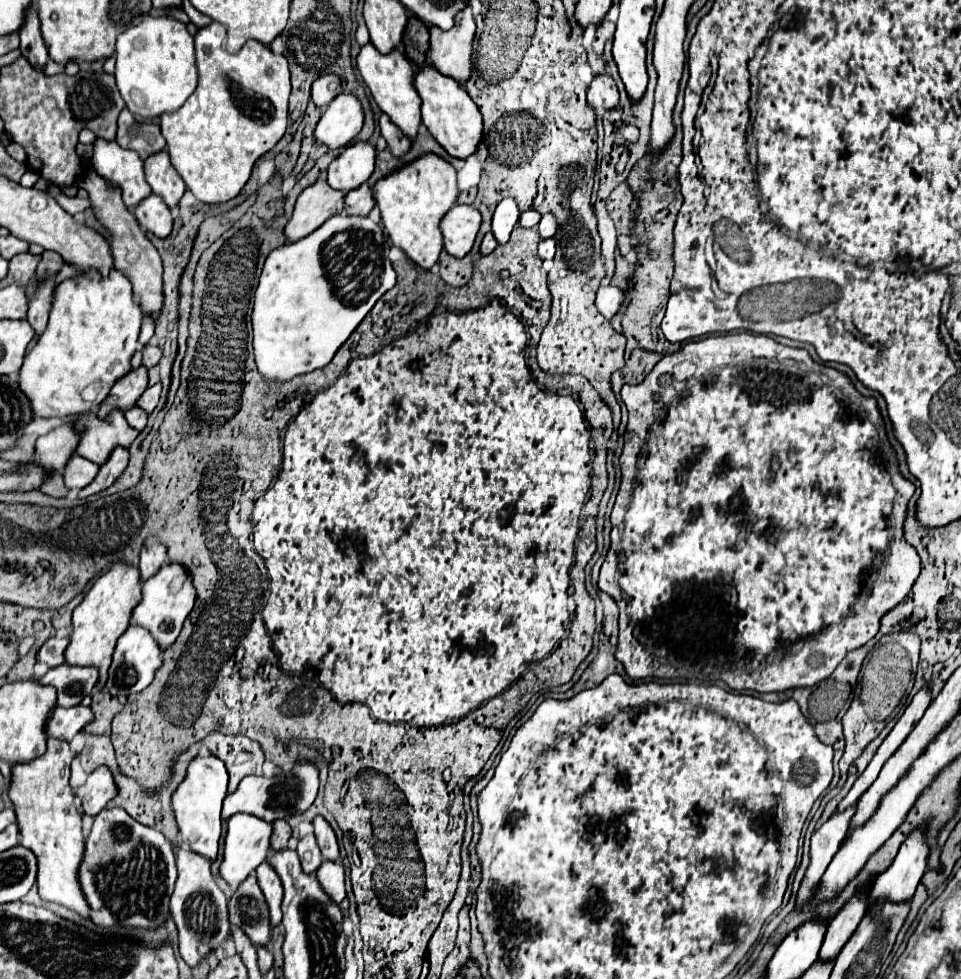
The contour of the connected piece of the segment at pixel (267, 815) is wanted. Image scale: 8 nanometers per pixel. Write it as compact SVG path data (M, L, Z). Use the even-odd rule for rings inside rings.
M295 763L291 771L275 775L271 779L267 777L257 777L257 775L249 775L245 777L237 791L227 795L227 799L223 801L223 815L221 819L227 821L229 817L233 817L235 813L249 813L249 815L257 815L261 819L265 819L267 823L273 823L275 819L283 819L291 813L291 801L293 801L293 813L301 813L305 809L311 807L311 803L317 797L317 787L319 787L319 779L317 779L317 769L309 763Z

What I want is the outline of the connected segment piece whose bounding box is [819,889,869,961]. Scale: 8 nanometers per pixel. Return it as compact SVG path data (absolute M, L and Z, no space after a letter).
M863 889L863 895L853 897L839 911L839 915L829 923L827 933L825 933L825 941L823 941L821 951L819 951L819 959L821 961L833 961L841 953L841 947L845 947L845 943L849 941L849 935L853 935L853 931L857 929L859 921L865 915L867 891L869 889Z

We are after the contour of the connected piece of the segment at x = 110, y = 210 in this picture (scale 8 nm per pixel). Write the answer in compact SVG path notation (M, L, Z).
M87 171L81 175L81 179L77 179L77 185L87 189L89 193L89 201L91 201L91 209L97 217L97 221L111 233L111 255L115 261L115 267L125 271L125 275L131 279L133 283L133 291L137 295L137 301L141 303L143 313L153 313L157 315L161 309L161 257L157 255L157 249L153 247L153 243L147 239L145 231L141 229L141 225L137 223L135 215L125 207L125 203L121 203L121 191L117 191L117 187L109 187L109 183L105 183L105 179L101 179L101 175L97 175L95 171Z

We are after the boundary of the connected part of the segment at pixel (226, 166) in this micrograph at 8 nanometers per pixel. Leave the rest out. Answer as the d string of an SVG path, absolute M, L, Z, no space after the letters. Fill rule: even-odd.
M211 23L197 31L195 57L199 69L199 85L183 107L179 107L169 115L161 115L161 131L167 141L167 153L171 157L171 163L177 169L177 173L183 177L187 189L191 189L193 195L203 203L223 203L239 195L239 191L243 189L243 185L251 175L253 163L269 149L273 149L285 133L287 113L263 113L263 111L267 111L267 103L269 103L267 95L271 95L271 91L275 91L277 85L283 85L281 89L291 93L289 65L283 55L275 55L269 47L253 39L245 43L239 53L235 55L227 53L225 27L221 23ZM239 79L241 79L241 95L257 95L255 97L259 107L257 113L239 113Z

